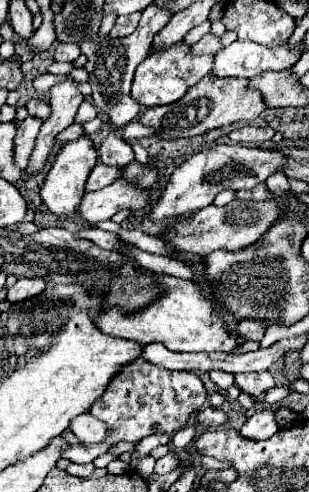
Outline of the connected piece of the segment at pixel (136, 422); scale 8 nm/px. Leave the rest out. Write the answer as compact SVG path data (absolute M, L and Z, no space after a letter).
M138 358L132 366L126 366L110 384L108 392L90 408L90 414L108 426L108 436L100 444L78 444L64 450L66 460L74 464L90 464L96 456L108 452L118 442L140 442L142 438L162 432L174 434L186 426L190 414L194 414L206 400L206 390L194 372L172 372L160 366L152 366L144 358Z

